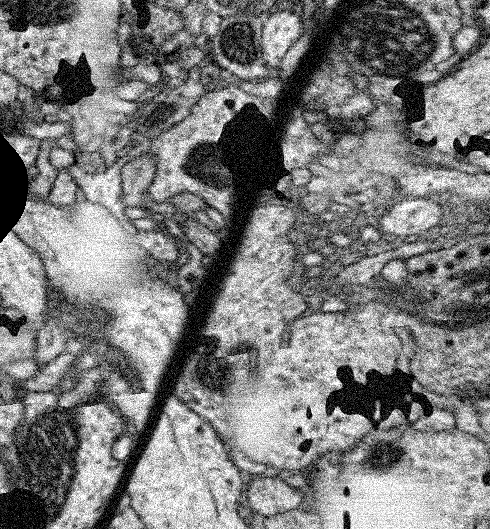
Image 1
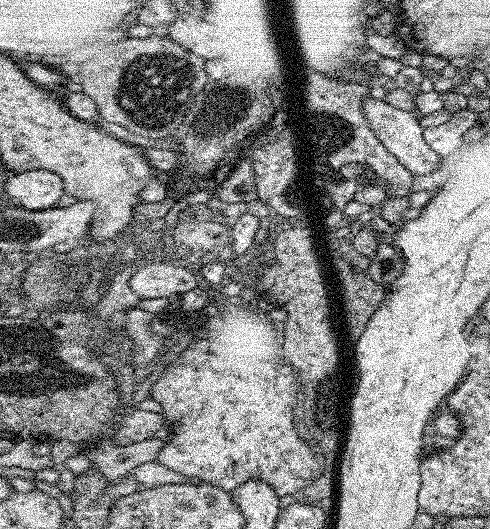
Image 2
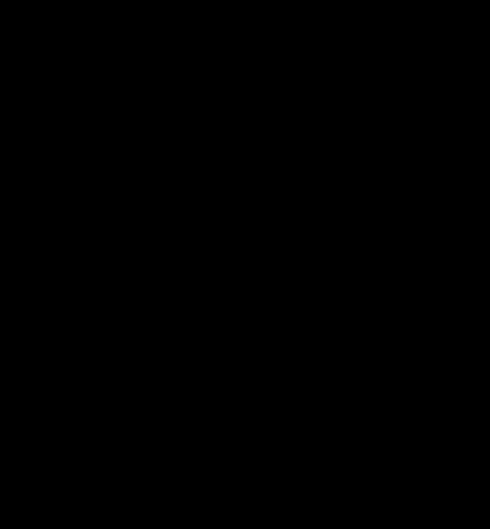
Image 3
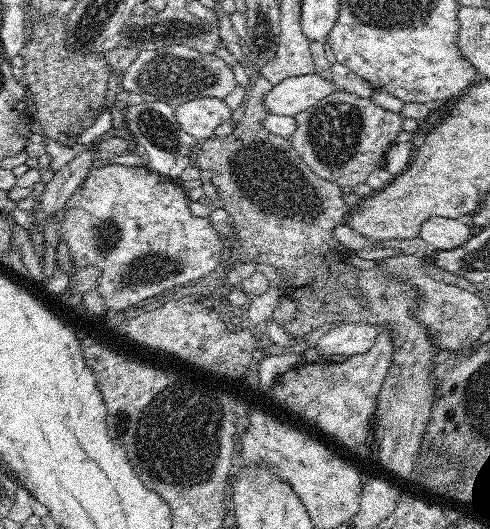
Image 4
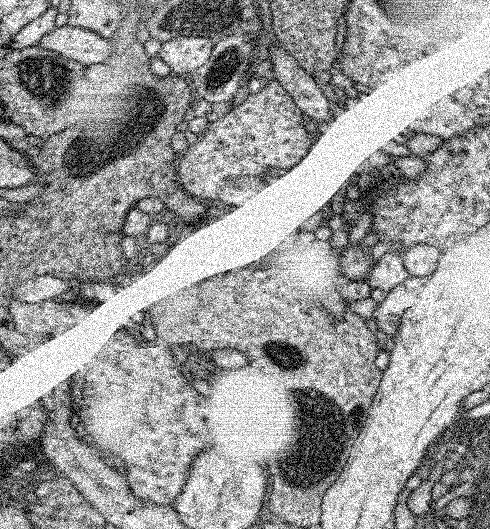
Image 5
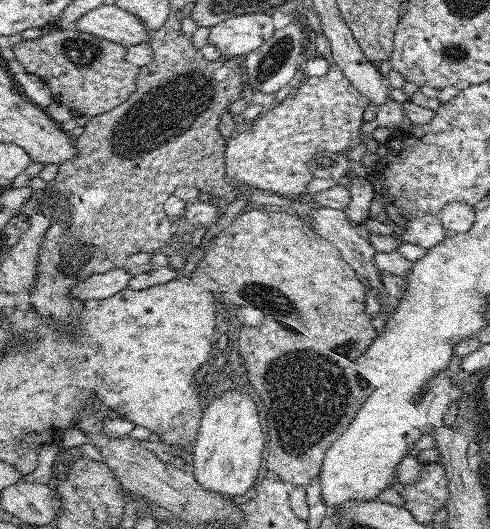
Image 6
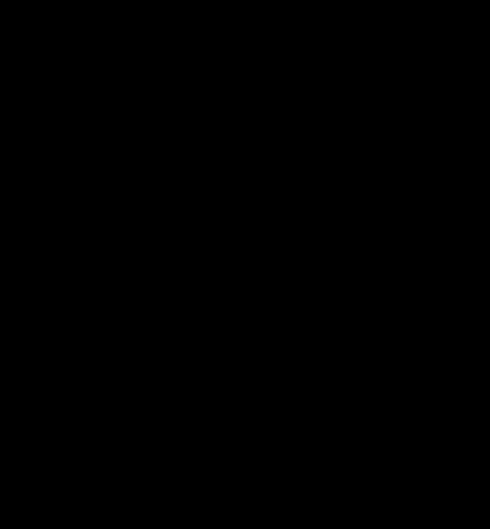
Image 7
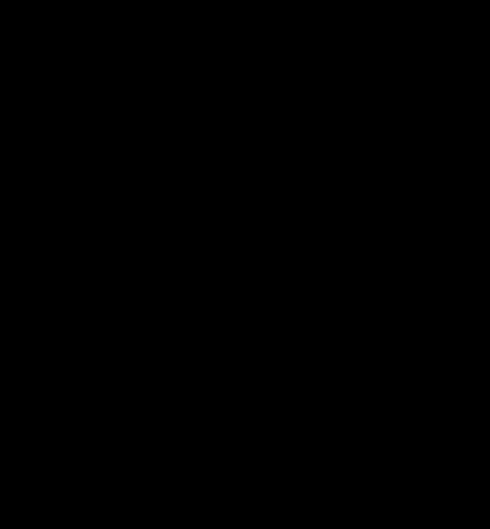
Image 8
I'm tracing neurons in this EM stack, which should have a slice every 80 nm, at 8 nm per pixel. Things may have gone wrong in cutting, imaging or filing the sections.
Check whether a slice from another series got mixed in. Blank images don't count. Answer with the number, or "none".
none

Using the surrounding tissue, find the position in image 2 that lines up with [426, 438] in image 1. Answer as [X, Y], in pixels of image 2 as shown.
[169, 488]

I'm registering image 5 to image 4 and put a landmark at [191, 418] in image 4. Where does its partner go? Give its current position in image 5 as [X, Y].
[301, 424]

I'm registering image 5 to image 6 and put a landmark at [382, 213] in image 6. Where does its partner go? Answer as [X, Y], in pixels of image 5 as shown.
[352, 263]

